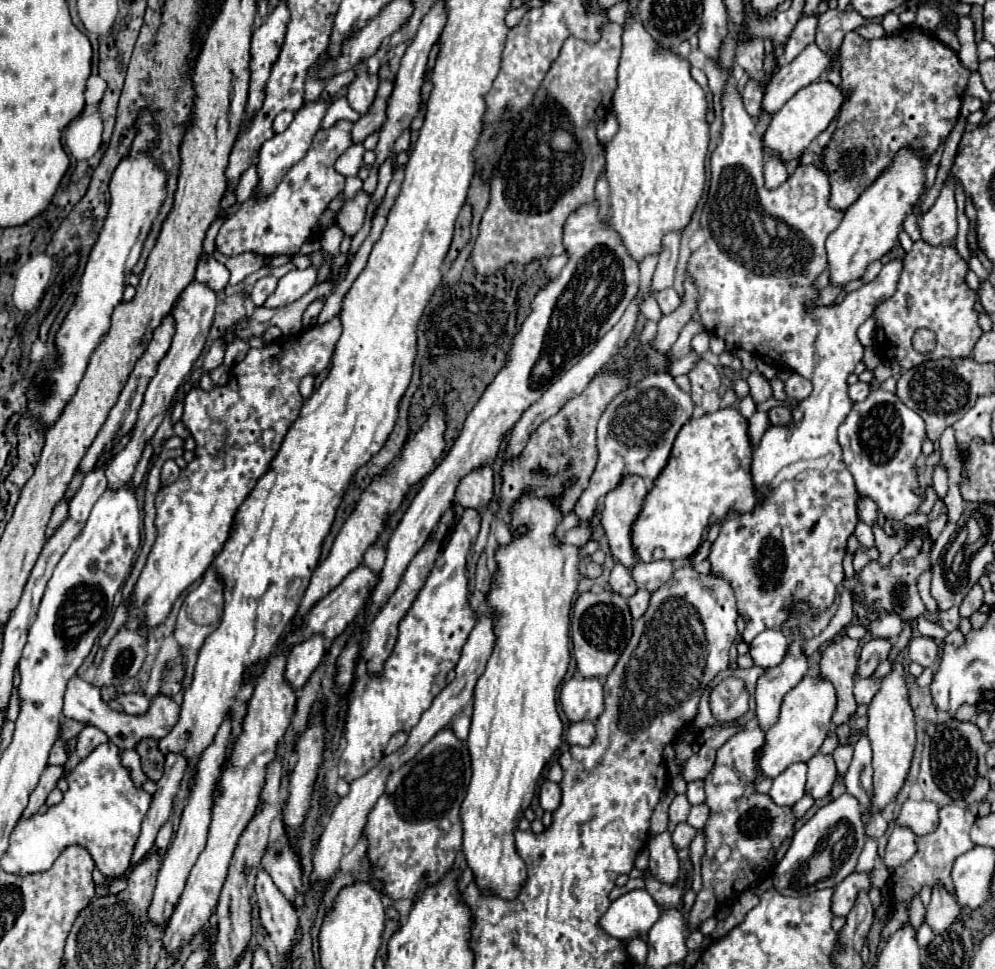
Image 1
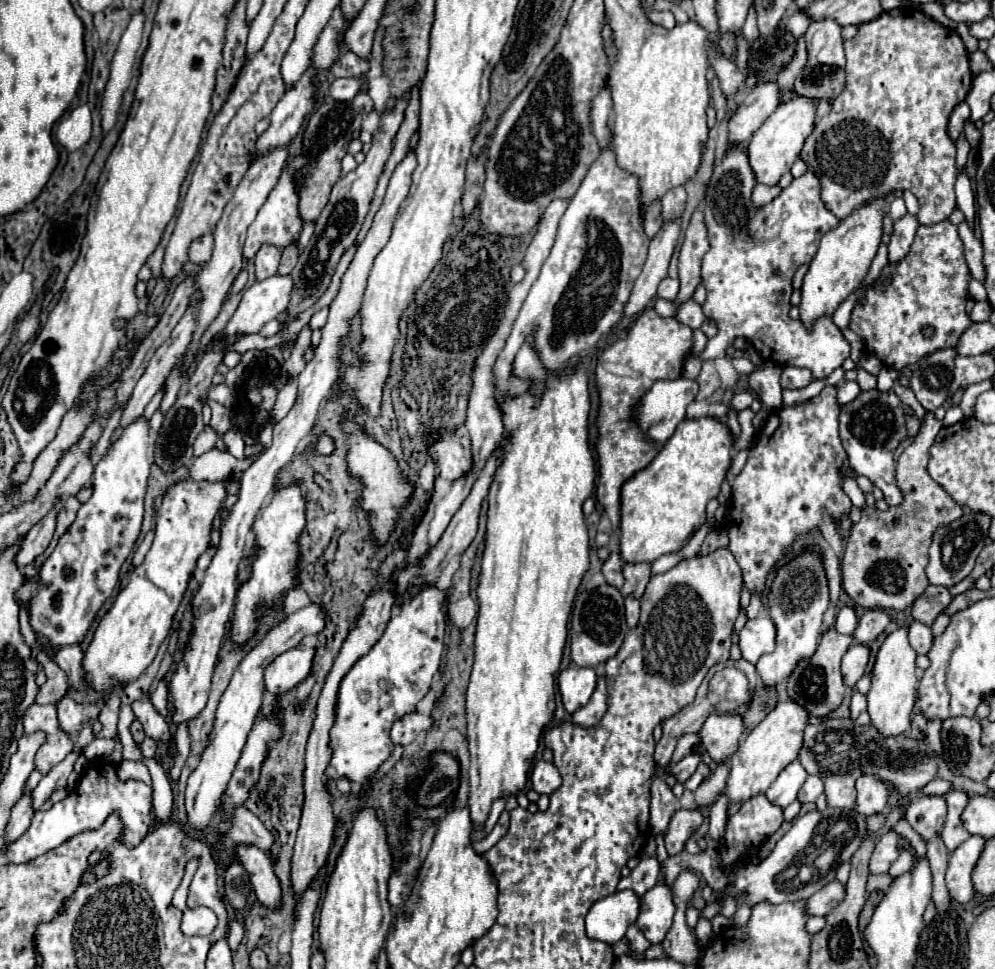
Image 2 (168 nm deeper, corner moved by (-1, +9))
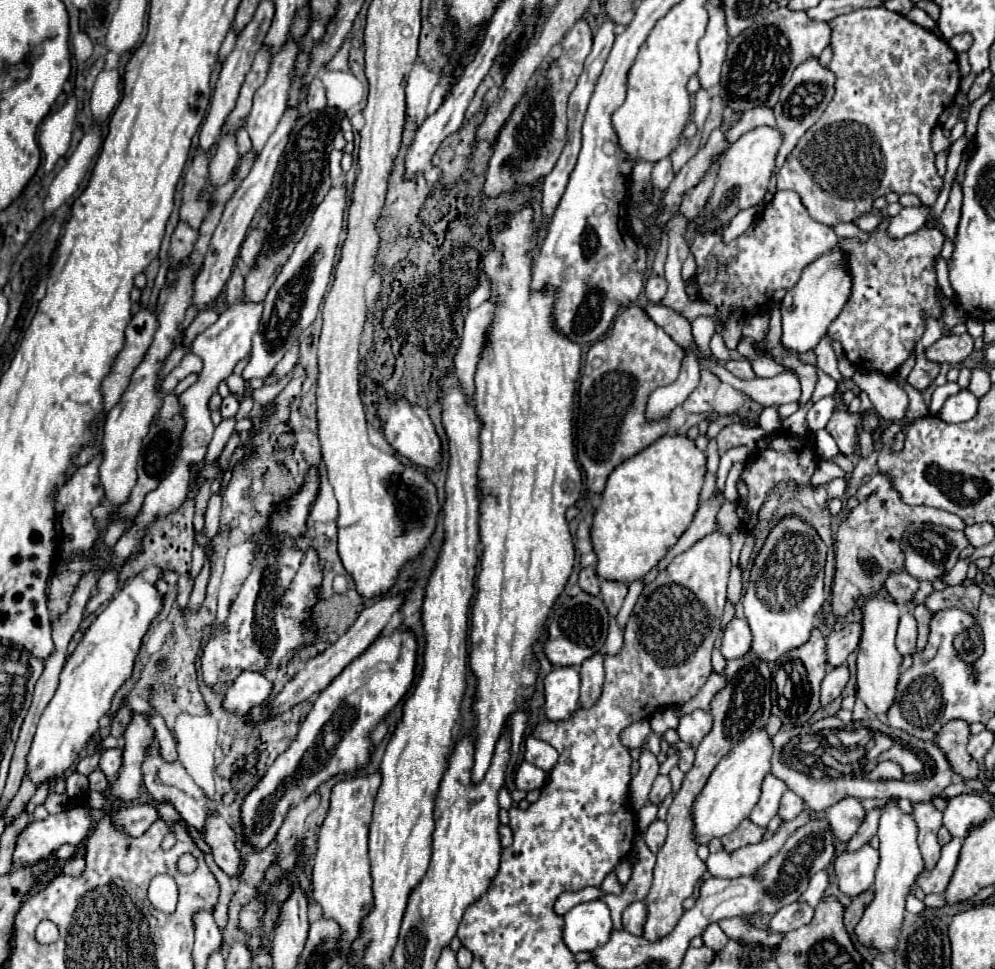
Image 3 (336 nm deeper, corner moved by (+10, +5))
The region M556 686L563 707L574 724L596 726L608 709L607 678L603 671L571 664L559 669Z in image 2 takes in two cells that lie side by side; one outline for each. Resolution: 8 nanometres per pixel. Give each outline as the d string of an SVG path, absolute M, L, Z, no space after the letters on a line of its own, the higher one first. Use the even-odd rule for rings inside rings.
M571 664L559 669L556 675L556 686L560 690L563 707L569 716L585 706L596 690L598 670Z
M598 671L597 675L596 690L594 690L588 703L582 706L582 708L579 708L573 715L569 716L571 722L583 726L583 728L596 726L608 709L607 678L603 671Z

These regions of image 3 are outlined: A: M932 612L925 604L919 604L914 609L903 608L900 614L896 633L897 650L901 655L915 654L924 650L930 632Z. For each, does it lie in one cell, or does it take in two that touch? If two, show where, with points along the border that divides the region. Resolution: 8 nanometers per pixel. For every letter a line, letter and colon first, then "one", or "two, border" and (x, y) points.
A: two, border (911, 609), (917, 624), (916, 650)

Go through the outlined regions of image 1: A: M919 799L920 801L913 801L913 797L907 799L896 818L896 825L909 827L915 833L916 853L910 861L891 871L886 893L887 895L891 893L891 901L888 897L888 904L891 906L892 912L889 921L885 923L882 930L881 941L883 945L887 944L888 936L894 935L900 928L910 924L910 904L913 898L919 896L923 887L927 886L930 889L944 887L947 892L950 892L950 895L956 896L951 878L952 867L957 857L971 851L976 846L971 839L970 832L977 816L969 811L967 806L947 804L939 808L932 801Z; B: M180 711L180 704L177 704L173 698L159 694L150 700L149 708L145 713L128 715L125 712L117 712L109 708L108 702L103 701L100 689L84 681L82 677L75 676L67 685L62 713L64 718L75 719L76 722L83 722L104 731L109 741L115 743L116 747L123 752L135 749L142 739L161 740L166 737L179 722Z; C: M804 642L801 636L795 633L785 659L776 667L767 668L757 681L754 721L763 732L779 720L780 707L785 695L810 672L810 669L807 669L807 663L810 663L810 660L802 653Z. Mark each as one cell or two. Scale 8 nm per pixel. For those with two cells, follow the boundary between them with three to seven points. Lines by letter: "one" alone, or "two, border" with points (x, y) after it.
A: two, border (939, 808), (937, 812), (938, 824), (934, 829), (927, 834), (916, 836)
B: one
C: one

